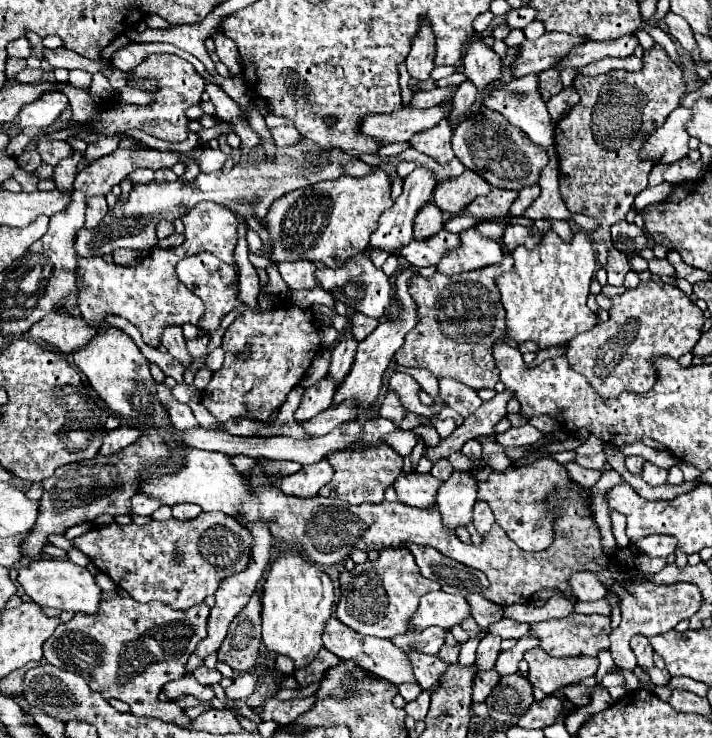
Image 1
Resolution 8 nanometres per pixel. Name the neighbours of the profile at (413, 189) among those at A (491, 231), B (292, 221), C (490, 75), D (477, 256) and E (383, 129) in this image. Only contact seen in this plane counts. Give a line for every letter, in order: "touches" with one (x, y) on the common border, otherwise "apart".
A: apart
B: touches (377, 225)
C: apart
D: apart
E: apart

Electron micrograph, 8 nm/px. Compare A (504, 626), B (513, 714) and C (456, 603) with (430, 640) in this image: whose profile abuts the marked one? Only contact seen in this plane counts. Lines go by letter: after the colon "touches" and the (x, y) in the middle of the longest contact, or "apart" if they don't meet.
A: apart
B: apart
C: touches (428, 627)

